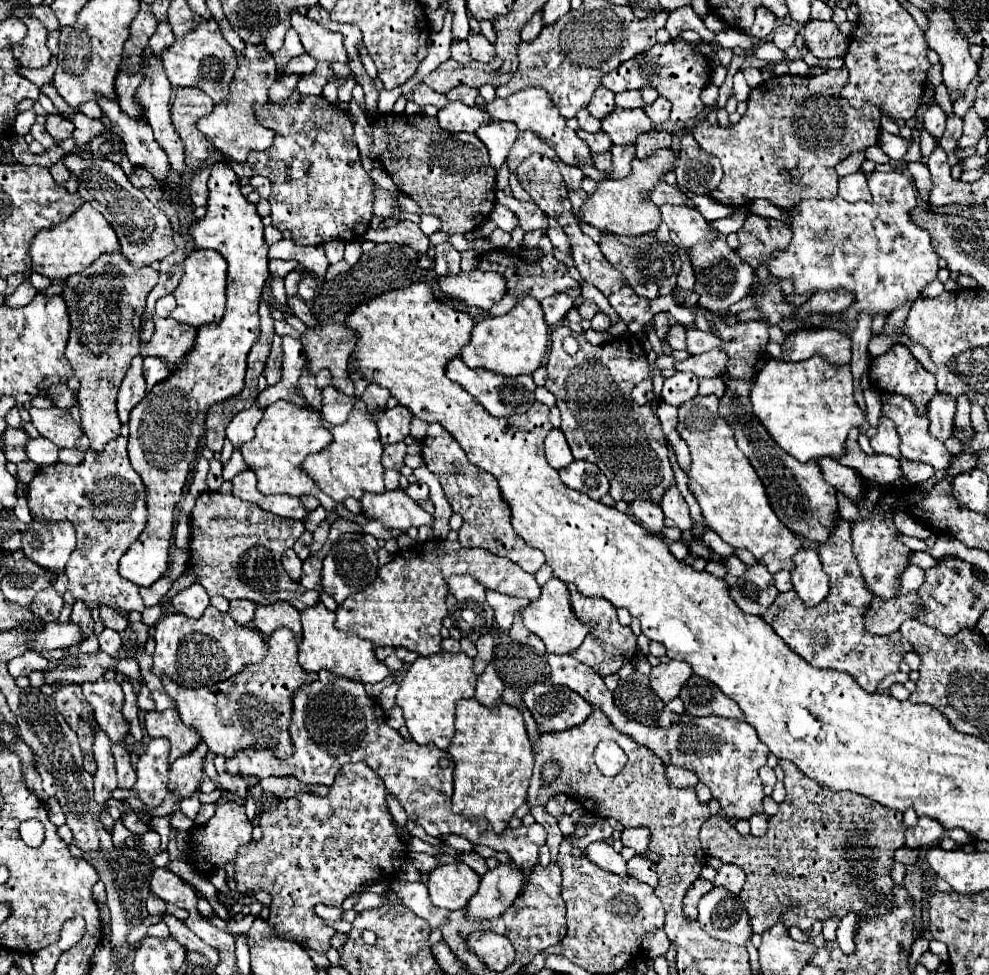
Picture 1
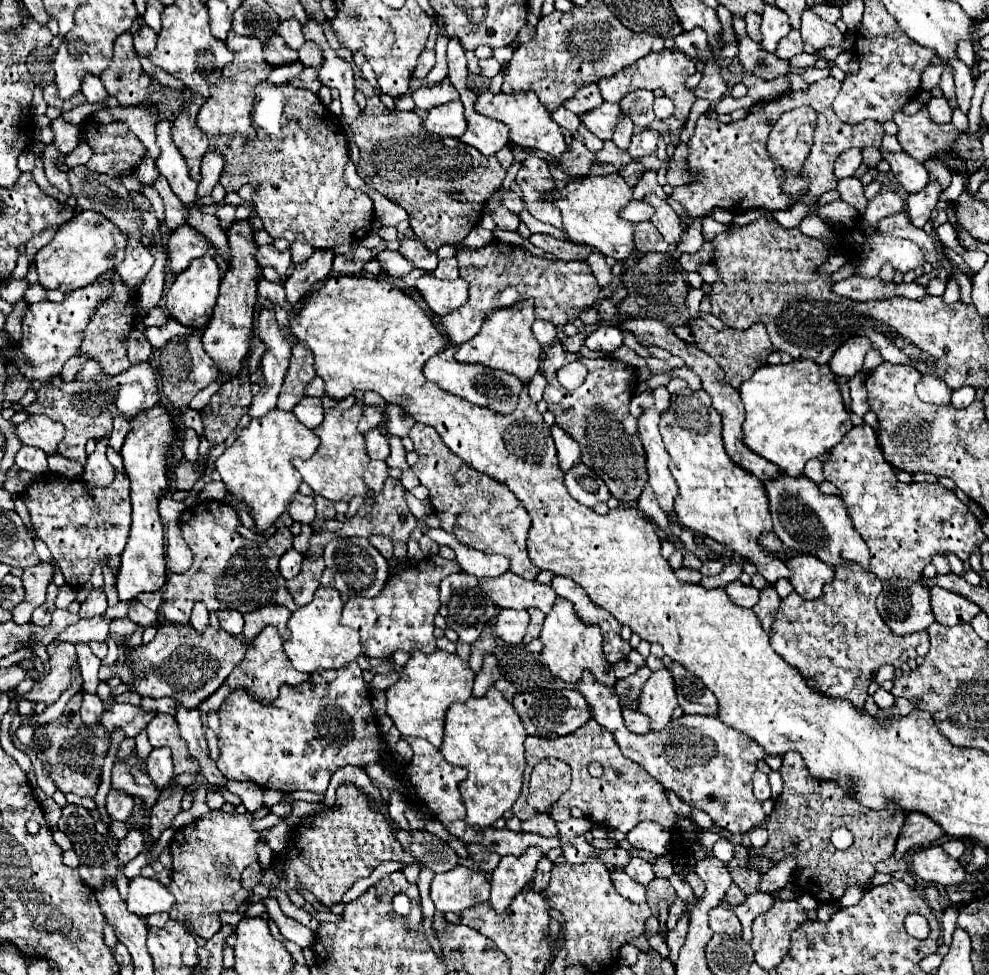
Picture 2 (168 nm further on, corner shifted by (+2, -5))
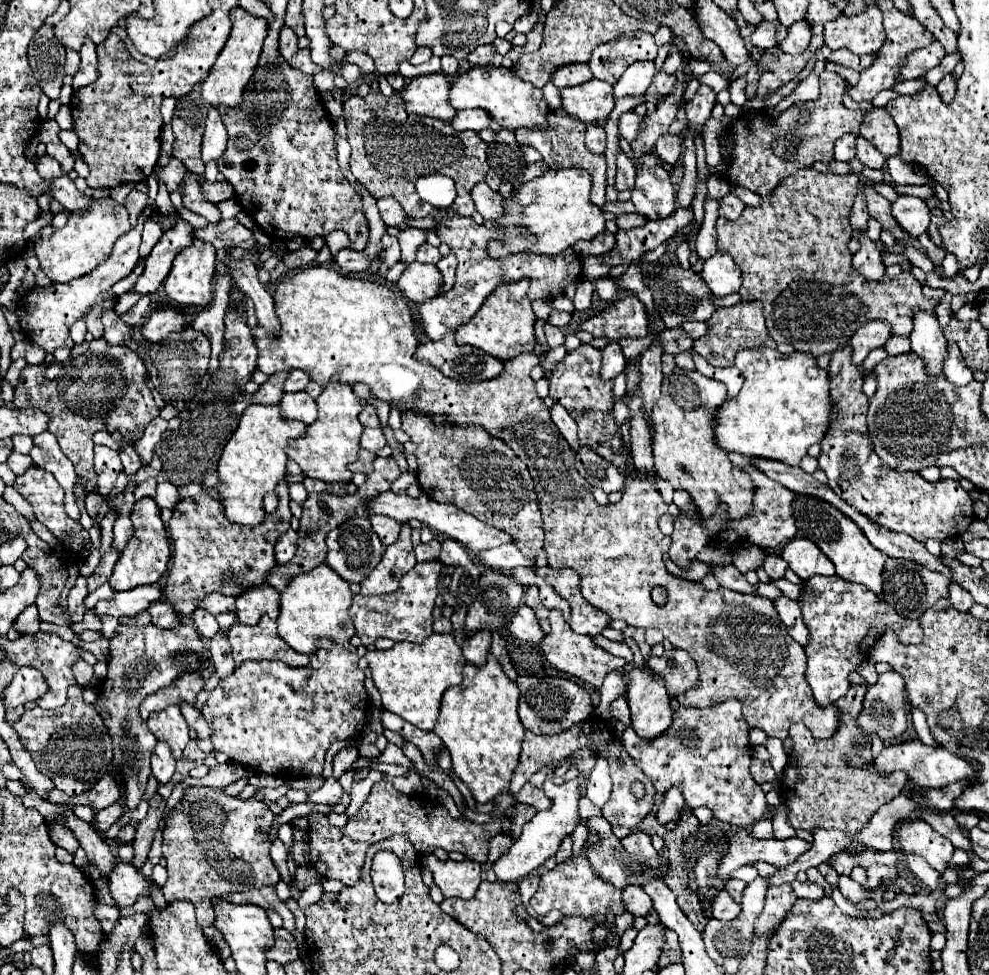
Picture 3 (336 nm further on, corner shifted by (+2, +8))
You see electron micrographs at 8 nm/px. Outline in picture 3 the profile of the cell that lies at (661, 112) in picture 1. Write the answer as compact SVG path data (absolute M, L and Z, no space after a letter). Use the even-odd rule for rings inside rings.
M659 71L653 79L653 85L655 85L655 91L663 97L663 95L669 95L671 93L671 87L675 85L677 77L673 73L665 73L665 71Z

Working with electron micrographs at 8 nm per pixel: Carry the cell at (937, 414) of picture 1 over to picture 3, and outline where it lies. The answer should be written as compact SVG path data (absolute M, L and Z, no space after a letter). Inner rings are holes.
M915 309L913 331L911 331L911 349L927 363L929 375L943 373L943 357L947 353L947 339L939 329L939 321L933 311Z

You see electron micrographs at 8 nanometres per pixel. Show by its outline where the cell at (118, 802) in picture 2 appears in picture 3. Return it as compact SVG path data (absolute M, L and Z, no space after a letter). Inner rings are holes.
M119 801L119 803L113 803L111 807L107 807L107 809L103 809L103 811L97 811L91 825L93 825L97 831L107 831L107 829L121 817L121 813L123 813L123 803L121 803L121 801Z

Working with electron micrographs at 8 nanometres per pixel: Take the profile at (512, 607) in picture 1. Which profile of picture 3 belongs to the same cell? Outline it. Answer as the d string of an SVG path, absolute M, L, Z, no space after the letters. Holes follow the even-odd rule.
M527 605L517 609L517 613L515 613L513 621L511 621L511 633L517 639L529 641L529 643L539 643L545 637L545 633L543 633L533 609L527 607Z

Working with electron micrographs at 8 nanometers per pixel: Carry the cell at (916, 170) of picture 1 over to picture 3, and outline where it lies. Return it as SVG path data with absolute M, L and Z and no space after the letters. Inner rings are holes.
M873 107L863 113L859 135L871 141L885 157L899 155L899 131L885 107Z

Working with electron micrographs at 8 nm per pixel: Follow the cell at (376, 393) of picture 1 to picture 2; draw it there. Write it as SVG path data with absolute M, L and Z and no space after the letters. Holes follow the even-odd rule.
M365 406L363 408L363 418L359 420L359 432L369 432L371 428L375 428L375 424L381 422L381 408L379 406Z

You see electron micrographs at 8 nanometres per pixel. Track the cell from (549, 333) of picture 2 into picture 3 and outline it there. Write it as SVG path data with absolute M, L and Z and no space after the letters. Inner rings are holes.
M545 323L545 335L547 335L547 347L549 349L555 349L555 347L559 347L559 345L565 343L563 331L557 329L557 327L553 327L551 323Z

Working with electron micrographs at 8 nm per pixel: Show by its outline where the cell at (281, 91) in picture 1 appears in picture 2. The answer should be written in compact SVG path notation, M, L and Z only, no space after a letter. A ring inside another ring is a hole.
M301 62L289 64L289 66L281 66L281 68L274 68L268 80L271 84L287 84L287 82L291 82L297 74L301 74L301 70L303 70L303 64L301 64Z

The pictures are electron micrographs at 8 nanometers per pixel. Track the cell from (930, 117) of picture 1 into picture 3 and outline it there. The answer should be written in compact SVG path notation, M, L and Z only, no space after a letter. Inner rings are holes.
M947 73L941 79L941 83L937 85L937 91L945 103L951 103L951 99L955 97L955 91L957 91L957 79L953 77L953 73Z

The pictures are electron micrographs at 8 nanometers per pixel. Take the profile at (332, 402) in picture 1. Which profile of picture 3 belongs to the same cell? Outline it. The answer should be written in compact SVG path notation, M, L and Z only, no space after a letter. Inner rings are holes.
M299 391L295 395L283 395L281 403L281 417L287 419L295 419L301 421L305 425L313 423L317 419L317 407L315 407L315 399L309 397L305 391Z

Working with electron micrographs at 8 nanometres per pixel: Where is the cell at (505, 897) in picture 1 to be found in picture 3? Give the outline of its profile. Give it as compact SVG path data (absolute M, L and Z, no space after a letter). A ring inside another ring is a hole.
M573 777L561 785L555 785L551 779L545 781L545 795L551 799L553 807L549 811L537 813L529 823L525 823L523 833L519 839L513 843L513 847L493 865L493 871L499 881L521 881L525 879L531 871L541 867L549 857L557 853L561 847L561 841L575 831L575 827L581 823L579 815L579 799L581 799L581 785L585 783L585 777Z

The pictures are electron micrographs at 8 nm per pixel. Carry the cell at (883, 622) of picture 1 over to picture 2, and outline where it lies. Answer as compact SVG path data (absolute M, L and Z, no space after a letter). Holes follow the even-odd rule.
M887 580L877 598L877 610L893 634L927 630L935 618L927 586L911 580Z

